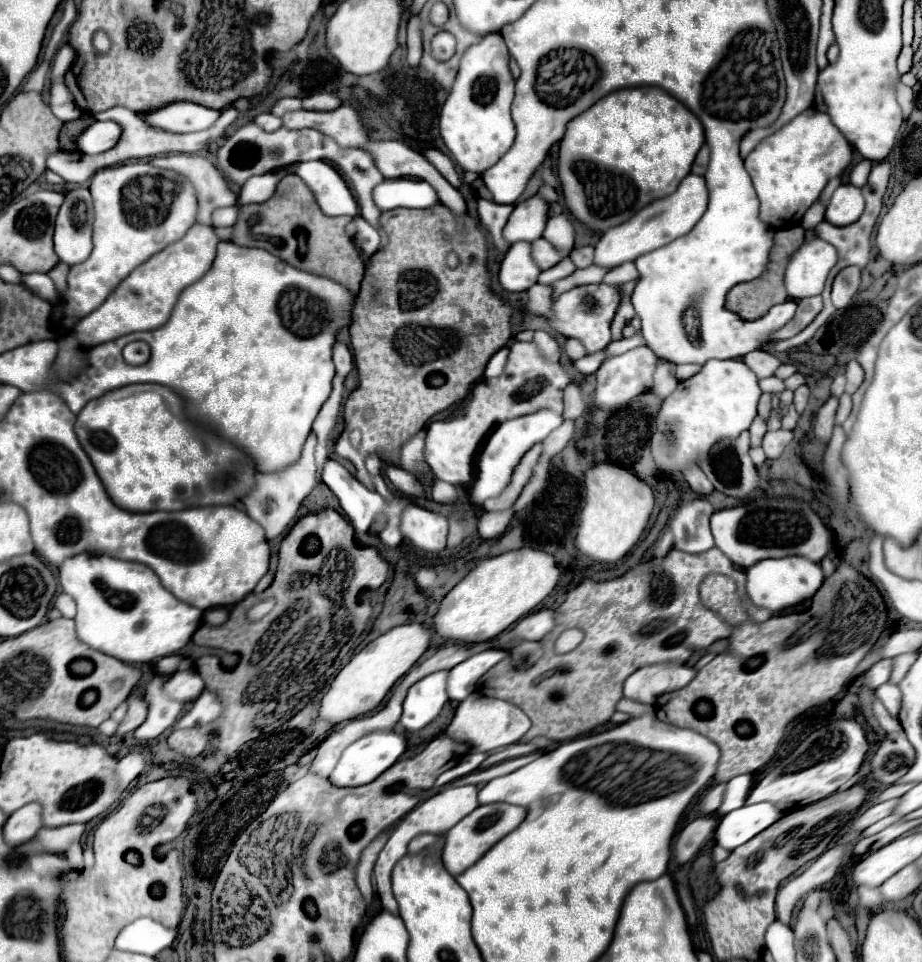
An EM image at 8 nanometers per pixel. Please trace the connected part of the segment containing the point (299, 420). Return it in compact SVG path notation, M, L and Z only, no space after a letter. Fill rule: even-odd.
M220 243L210 271L184 289L166 325L92 347L88 351L86 371L72 377L68 383L54 385L54 389L64 397L72 413L78 413L90 399L130 383L158 383L170 387L182 397L184 413L190 419L244 449L252 457L258 473L280 473L300 459L312 423L330 395L334 377L332 345L338 329L352 323L354 301L356 295L342 285L326 277L298 271L264 249ZM130 341L146 341L150 345L152 355L144 365L128 365L124 361L122 347Z

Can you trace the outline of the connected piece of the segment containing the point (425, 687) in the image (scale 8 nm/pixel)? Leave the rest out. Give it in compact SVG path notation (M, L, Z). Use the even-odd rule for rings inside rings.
M446 671L432 673L408 689L408 695L404 699L404 713L400 719L404 729L420 731L438 717L444 703L448 701L444 681L446 675Z

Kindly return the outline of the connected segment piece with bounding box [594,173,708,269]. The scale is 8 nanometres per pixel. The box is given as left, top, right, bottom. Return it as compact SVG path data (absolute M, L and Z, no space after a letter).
M694 173L686 175L670 197L664 197L652 203L648 209L642 209L636 217L632 217L632 221L608 229L608 233L604 233L594 247L594 265L612 269L626 261L634 261L640 255L650 253L652 249L658 249L668 241L674 241L676 237L686 235L704 215L706 205L708 205L708 189L704 177Z

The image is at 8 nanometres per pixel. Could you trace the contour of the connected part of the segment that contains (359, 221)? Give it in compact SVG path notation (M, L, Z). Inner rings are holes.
M356 215L352 219L354 227L356 227L356 233L354 233L354 241L356 241L356 247L362 251L362 257L370 257L372 253L378 251L378 245L380 245L380 235L378 231L368 225L360 215Z

